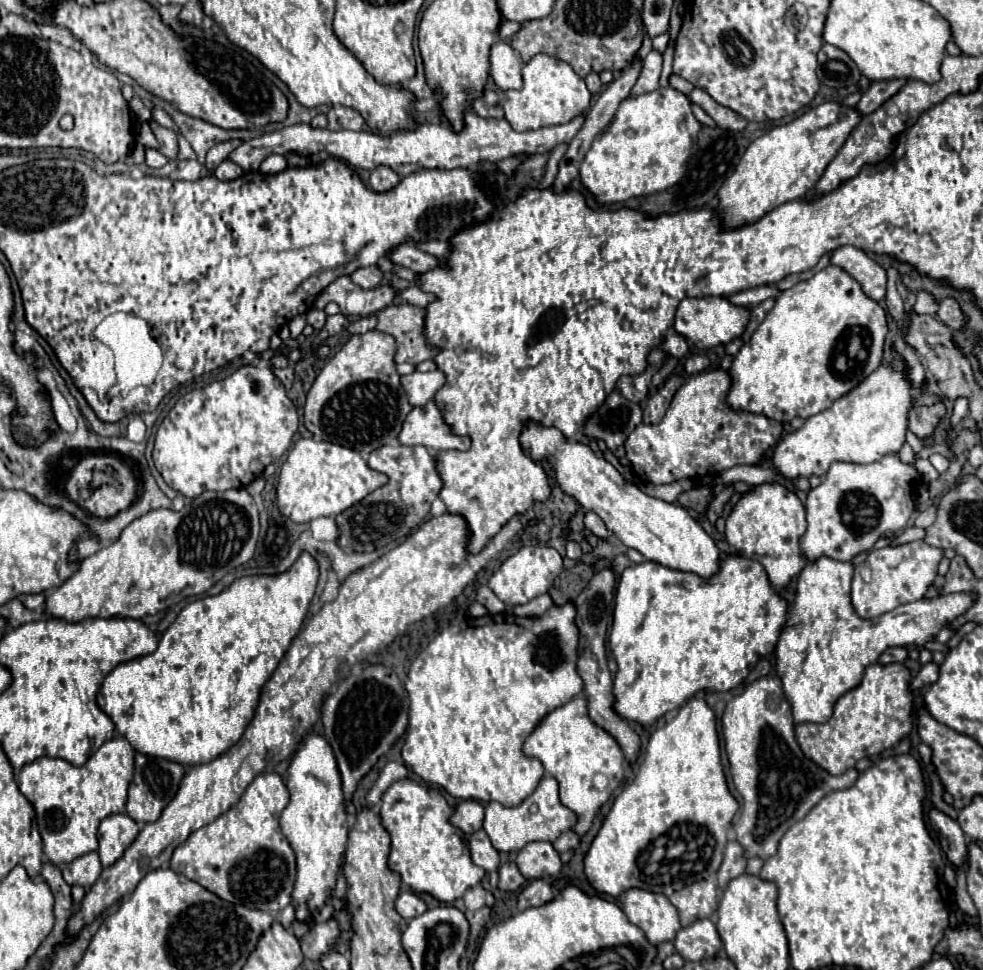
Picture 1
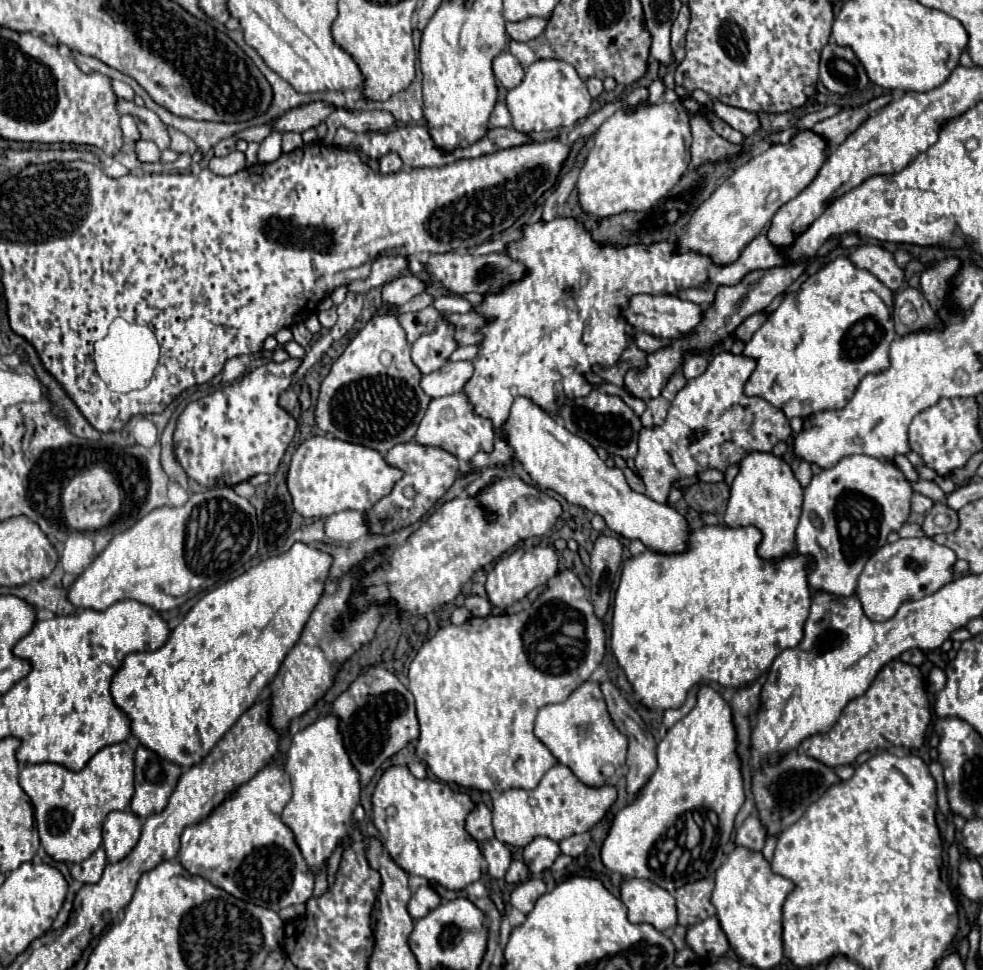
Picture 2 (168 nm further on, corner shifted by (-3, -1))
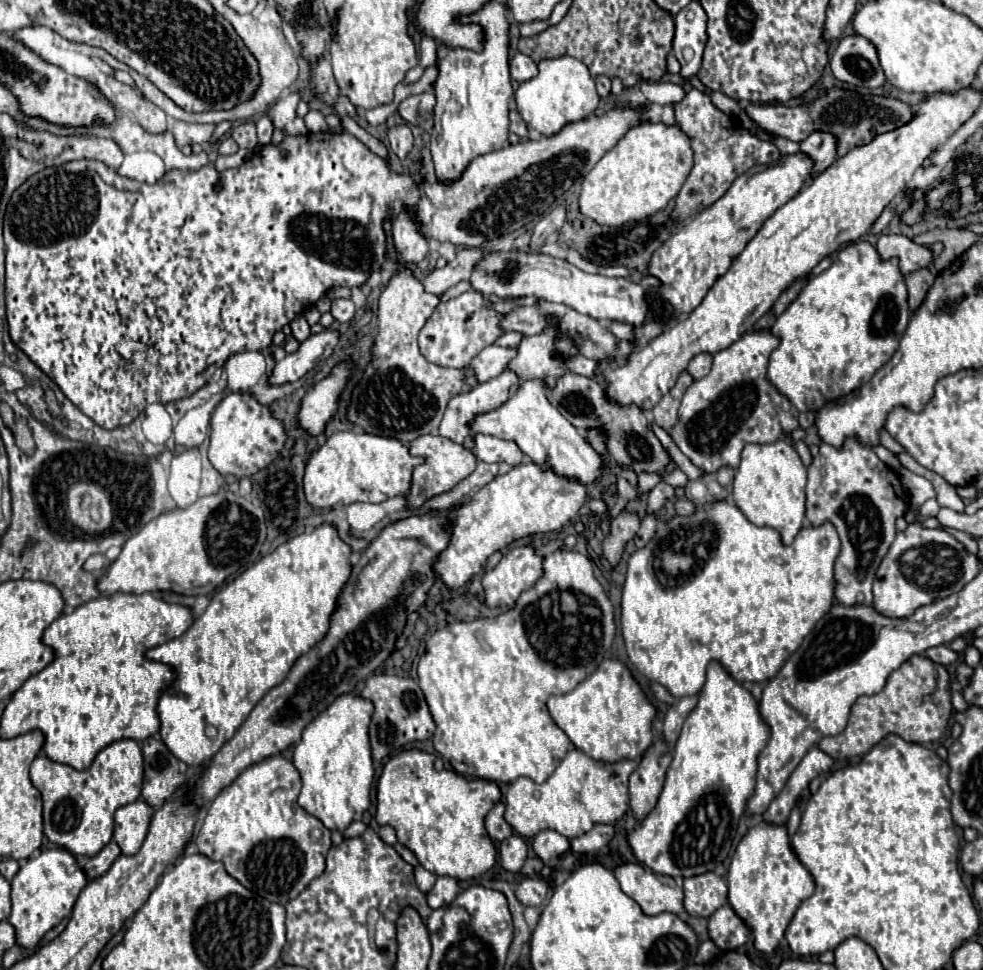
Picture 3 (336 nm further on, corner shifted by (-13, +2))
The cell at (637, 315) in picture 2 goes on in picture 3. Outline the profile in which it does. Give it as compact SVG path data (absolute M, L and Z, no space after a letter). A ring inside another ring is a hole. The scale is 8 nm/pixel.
M488 252L474 266L470 276L472 290L484 296L516 298L534 296L548 302L566 304L580 314L588 314L596 320L618 320L632 326L644 326L648 320L656 318L668 322L674 318L672 306L660 298L648 298L648 288L636 284L628 278L606 278L600 274L586 274L566 260L552 258L548 254L536 252Z

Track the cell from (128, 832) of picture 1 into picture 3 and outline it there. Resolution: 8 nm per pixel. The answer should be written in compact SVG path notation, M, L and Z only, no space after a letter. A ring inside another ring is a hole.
M142 798L116 810L114 840L120 846L124 856L132 856L140 850L140 846L146 838L152 814L154 814L154 810Z

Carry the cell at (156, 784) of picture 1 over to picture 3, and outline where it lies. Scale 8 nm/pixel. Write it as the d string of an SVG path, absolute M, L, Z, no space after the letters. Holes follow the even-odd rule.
M156 736L142 744L144 788L142 798L148 806L160 808L178 786L188 780L188 766L180 762Z

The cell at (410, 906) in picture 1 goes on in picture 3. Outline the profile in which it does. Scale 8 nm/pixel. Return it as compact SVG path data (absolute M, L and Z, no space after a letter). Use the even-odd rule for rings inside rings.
M438 876L434 888L426 894L428 906L430 908L442 908L446 904L450 904L458 894L458 882L450 876Z

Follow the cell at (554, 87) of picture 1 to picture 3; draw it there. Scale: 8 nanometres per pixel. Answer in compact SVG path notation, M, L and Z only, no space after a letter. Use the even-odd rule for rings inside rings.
M572 56L548 58L538 64L538 76L526 80L516 90L516 104L526 126L538 130L544 136L552 136L560 132L570 122L580 122L588 118L598 106L598 94L594 86L594 78L590 76L586 64L574 60Z

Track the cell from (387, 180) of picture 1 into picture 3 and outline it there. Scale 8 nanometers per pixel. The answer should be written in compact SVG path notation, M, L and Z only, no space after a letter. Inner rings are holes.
M394 126L388 132L388 140L390 140L390 148L392 152L404 160L408 156L408 152L412 150L412 132L408 126Z

